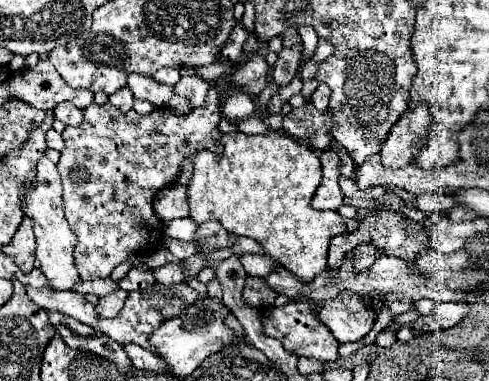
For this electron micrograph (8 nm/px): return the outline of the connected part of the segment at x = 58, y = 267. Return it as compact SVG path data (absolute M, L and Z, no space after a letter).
M41 158L37 164L37 188L23 198L25 202L25 216L31 216L33 220L33 230L37 238L37 260L41 264L41 272L45 274L49 288L51 290L73 290L77 286L79 272L73 262L73 250L77 244L77 236L71 232L65 214L63 214L63 204L61 204L61 180L57 166L49 158Z

